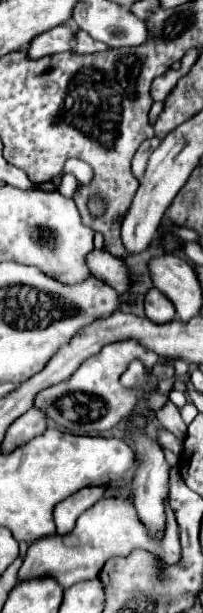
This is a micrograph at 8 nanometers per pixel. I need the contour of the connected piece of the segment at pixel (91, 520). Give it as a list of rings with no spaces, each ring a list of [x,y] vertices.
[[[100,499],[94,507],[90,507],[84,515],[78,517],[78,523],[72,533],[68,535],[50,535],[44,539],[34,541],[28,547],[28,553],[24,557],[24,563],[18,571],[18,583],[30,581],[30,579],[46,579],[52,577],[60,583],[60,587],[68,589],[78,581],[96,579],[104,561],[114,555],[128,555],[132,549],[142,547],[146,551],[152,551],[164,559],[166,565],[180,563],[180,541],[178,541],[178,527],[172,509],[166,509],[168,523],[166,531],[160,543],[148,539],[144,525],[138,521],[138,515],[132,507],[132,501],[128,499]]]

